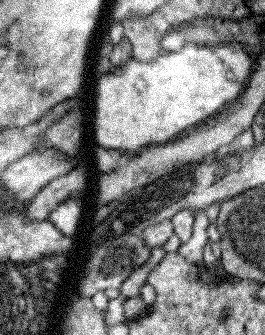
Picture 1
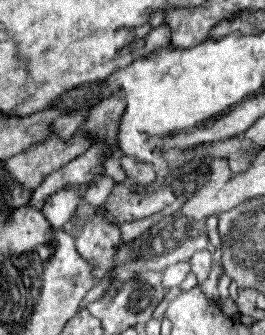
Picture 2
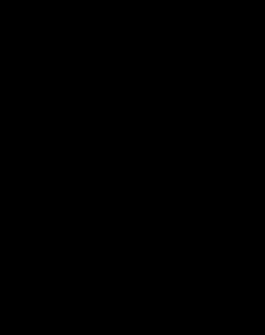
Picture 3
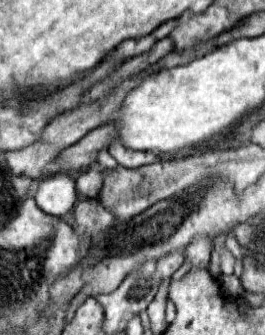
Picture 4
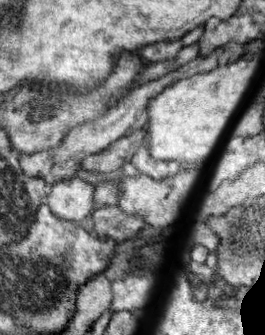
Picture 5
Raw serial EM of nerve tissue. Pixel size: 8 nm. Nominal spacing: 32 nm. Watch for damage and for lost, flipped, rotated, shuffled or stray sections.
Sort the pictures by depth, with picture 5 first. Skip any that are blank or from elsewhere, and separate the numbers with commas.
5, 4, 2, 1

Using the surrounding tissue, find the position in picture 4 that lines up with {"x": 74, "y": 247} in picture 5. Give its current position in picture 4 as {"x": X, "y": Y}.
{"x": 54, "y": 239}

